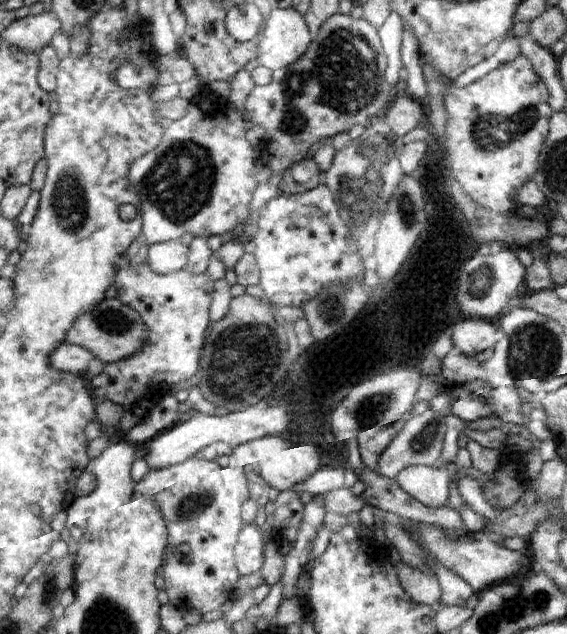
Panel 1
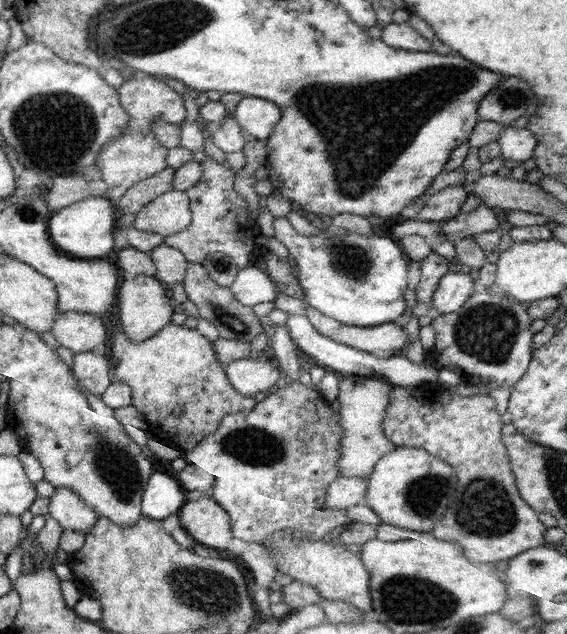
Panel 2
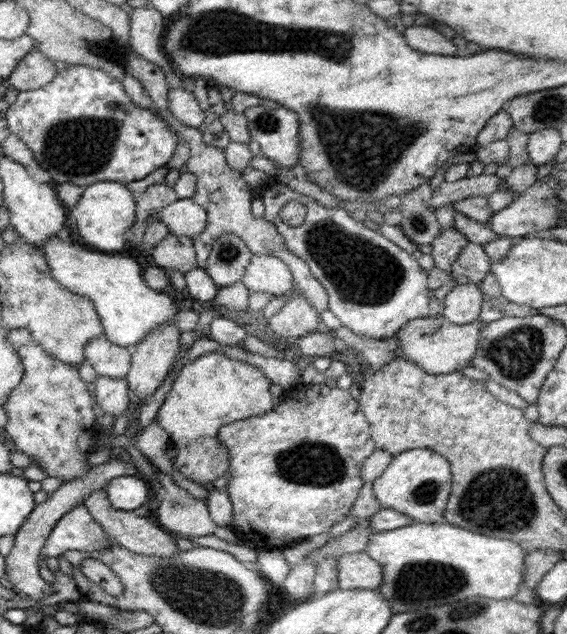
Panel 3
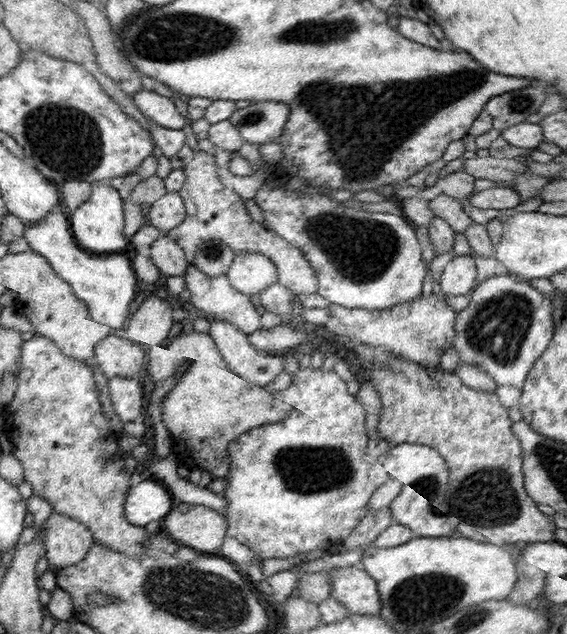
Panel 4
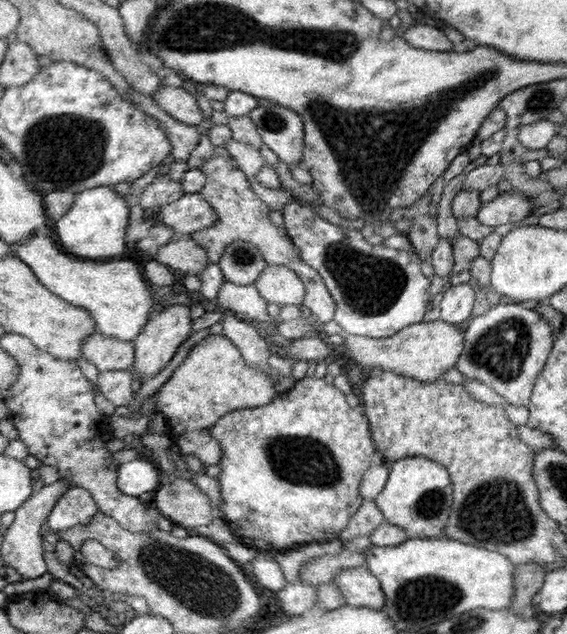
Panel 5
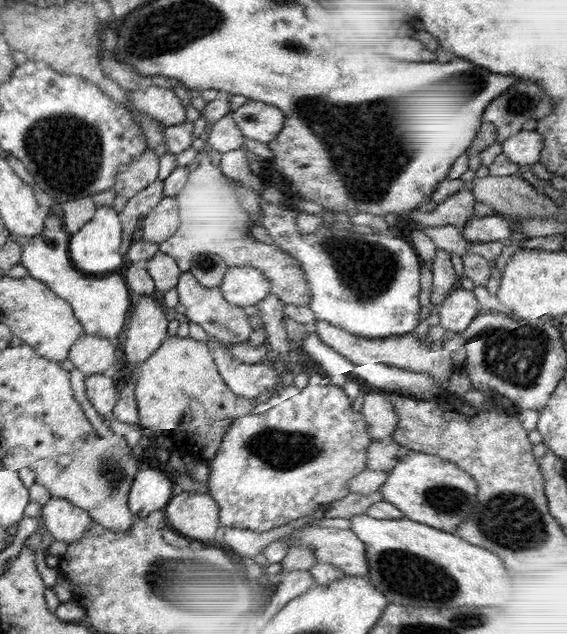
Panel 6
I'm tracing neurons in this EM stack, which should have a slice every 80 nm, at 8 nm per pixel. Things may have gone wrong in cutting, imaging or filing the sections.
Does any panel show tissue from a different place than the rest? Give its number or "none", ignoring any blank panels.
1

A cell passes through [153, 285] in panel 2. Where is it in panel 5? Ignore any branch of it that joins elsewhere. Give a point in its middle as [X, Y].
[158, 339]

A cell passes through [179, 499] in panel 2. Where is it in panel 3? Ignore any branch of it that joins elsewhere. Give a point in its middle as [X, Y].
[125, 493]

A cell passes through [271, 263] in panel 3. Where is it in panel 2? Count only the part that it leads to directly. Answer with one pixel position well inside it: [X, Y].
[252, 286]

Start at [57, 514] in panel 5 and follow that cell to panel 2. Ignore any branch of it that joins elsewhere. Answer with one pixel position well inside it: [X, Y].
[71, 514]

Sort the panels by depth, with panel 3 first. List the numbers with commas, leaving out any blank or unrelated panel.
3, 5, 4, 6, 2

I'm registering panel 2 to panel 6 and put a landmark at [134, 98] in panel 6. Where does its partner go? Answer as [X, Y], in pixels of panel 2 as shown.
[135, 90]

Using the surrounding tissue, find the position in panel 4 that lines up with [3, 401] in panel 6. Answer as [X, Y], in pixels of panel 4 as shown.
[23, 397]

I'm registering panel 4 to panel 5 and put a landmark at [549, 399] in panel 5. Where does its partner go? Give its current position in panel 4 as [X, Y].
[548, 385]

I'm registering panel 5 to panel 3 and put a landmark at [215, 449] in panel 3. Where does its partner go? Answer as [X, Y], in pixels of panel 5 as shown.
[216, 439]

